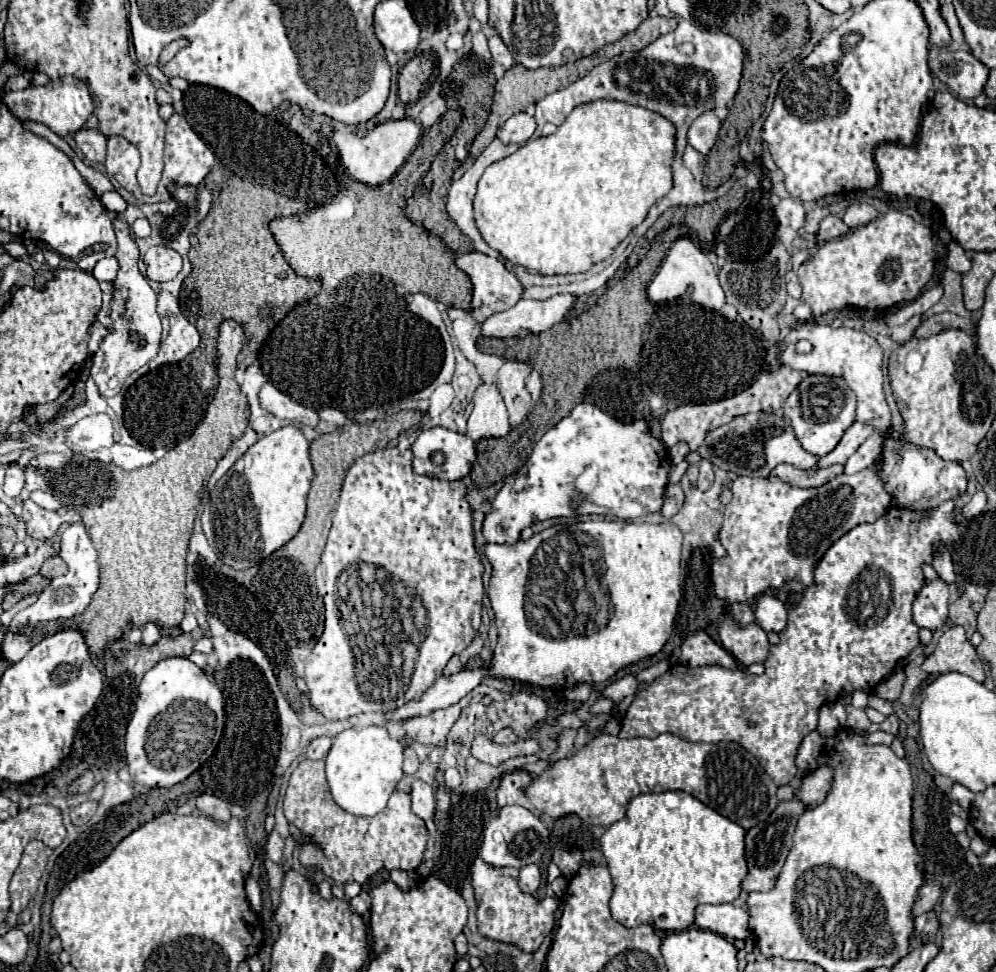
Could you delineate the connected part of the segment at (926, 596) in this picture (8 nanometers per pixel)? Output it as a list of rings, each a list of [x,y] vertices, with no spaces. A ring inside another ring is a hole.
[[[940,578],[926,582],[918,592],[912,618],[918,628],[928,628],[930,632],[936,632],[944,626],[948,620],[948,586]]]

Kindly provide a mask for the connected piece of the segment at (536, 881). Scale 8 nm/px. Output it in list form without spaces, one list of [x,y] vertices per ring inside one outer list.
[[[530,864],[530,866],[520,868],[518,886],[526,894],[534,894],[538,890],[538,886],[540,886],[540,870],[538,870],[536,864]]]

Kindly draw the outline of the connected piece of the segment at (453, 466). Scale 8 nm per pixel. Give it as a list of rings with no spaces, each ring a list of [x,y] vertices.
[[[440,426],[422,430],[416,442],[412,444],[412,452],[414,452],[414,458],[412,458],[414,472],[432,476],[432,478],[440,478],[440,480],[460,480],[468,476],[476,460],[476,446],[472,438],[468,438],[466,434],[452,432],[448,428],[440,428]]]

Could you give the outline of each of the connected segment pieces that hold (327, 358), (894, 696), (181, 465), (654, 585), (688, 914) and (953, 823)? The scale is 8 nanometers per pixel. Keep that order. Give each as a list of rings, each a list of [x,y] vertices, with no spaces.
[[[440,124],[424,130],[418,148],[390,182],[384,182],[376,188],[356,182],[356,196],[350,196],[352,188],[340,188],[338,196],[326,206],[288,216],[292,220],[284,218],[270,222],[270,230],[292,270],[304,278],[318,278],[322,282],[320,294],[310,301],[298,304],[272,330],[260,352],[262,372],[270,378],[272,384],[276,384],[276,388],[280,388],[298,404],[304,404],[312,410],[332,406],[346,414],[352,414],[376,406],[376,400],[378,404],[390,404],[394,400],[406,398],[402,386],[406,348],[410,346],[410,336],[416,336],[416,340],[422,336],[418,332],[410,332],[412,314],[406,308],[404,298],[412,292],[422,292],[452,308],[466,310],[470,306],[472,284],[468,276],[460,268],[456,268],[456,254],[448,246],[444,246],[444,242],[436,234],[428,232],[424,226],[416,226],[404,214],[406,200],[412,198],[432,160],[446,144],[440,132]]]
[[[898,668],[892,676],[888,676],[876,686],[876,696],[888,702],[896,702],[902,692],[902,684],[904,684],[904,672]]]
[[[224,320],[218,338],[220,384],[216,396],[194,434],[174,446],[162,460],[132,472],[116,464],[90,462],[62,468],[48,480],[52,494],[58,494],[66,508],[74,504],[82,516],[86,532],[98,552],[100,588],[90,606],[72,618],[70,624],[68,620],[56,620],[42,624],[40,630],[44,636],[68,626],[84,630],[92,662],[100,672],[104,672],[106,644],[124,638],[128,630],[142,628],[148,622],[166,628],[180,626],[186,614],[186,552],[202,492],[232,442],[248,428],[248,400],[234,380],[236,356],[244,342],[242,326],[234,320]]]
[[[607,519],[576,522],[572,526],[550,526],[528,540],[520,540],[508,546],[486,544],[484,554],[494,566],[488,598],[498,628],[498,644],[494,648],[490,666],[470,672],[464,670],[448,678],[440,676],[436,684],[422,696],[422,700],[404,704],[402,708],[394,710],[390,718],[402,720],[412,716],[426,716],[438,708],[448,708],[470,694],[486,678],[520,680],[540,688],[564,690],[582,682],[606,682],[628,664],[658,654],[672,634],[674,618],[678,614],[678,604],[682,598],[680,550],[682,532],[676,524],[632,524],[624,520]]]
[[[686,792],[640,794],[630,800],[626,816],[614,822],[600,838],[600,848],[606,856],[614,892],[610,898],[610,914],[626,928],[652,924],[662,932],[678,932],[694,924],[694,914],[700,904],[734,902],[742,892],[742,880],[748,874],[744,858],[746,830],[728,818],[720,816]]]
[[[950,816],[948,824],[950,824],[950,832],[952,834],[960,834],[960,832],[968,832],[970,830],[970,822],[960,818],[960,816]]]

